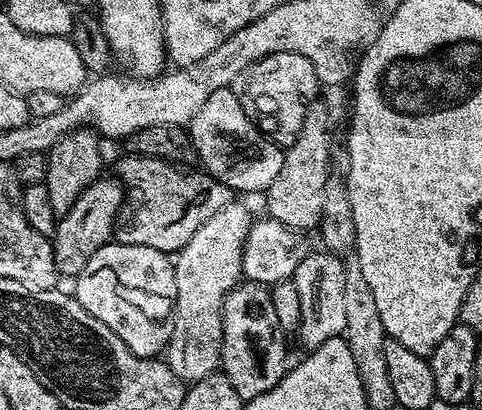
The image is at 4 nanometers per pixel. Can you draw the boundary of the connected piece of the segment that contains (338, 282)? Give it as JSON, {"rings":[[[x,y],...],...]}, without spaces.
{"rings":[[[327,249],[313,250],[294,269],[291,283],[298,289],[300,326],[298,336],[304,349],[322,345],[326,341],[343,336],[346,329],[346,309],[342,291],[346,289],[346,263],[341,256],[333,255]]]}

